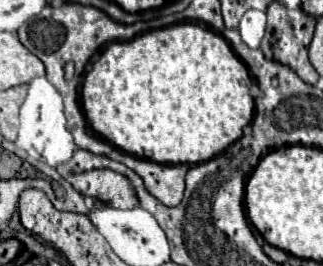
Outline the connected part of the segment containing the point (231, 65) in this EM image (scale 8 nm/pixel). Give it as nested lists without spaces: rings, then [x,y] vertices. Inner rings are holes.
[[[183,22],[183,24],[173,24],[167,26],[163,30],[153,30],[153,32],[145,32],[141,36],[135,36],[133,40],[127,42],[113,42],[109,44],[97,58],[97,62],[93,62],[89,66],[89,72],[83,78],[83,88],[81,88],[81,106],[85,112],[87,122],[91,124],[91,128],[107,142],[111,142],[113,146],[117,146],[119,150],[143,158],[143,160],[151,160],[157,164],[199,164],[199,162],[207,162],[211,158],[215,158],[217,154],[221,154],[229,144],[233,144],[235,140],[241,138],[243,128],[253,120],[253,110],[255,110],[255,102],[249,94],[249,86],[251,86],[251,78],[249,72],[245,68],[245,64],[233,54],[233,50],[229,48],[229,44],[225,42],[225,38],[221,38],[221,34],[211,32],[207,28],[201,28],[199,24],[193,22]]]

